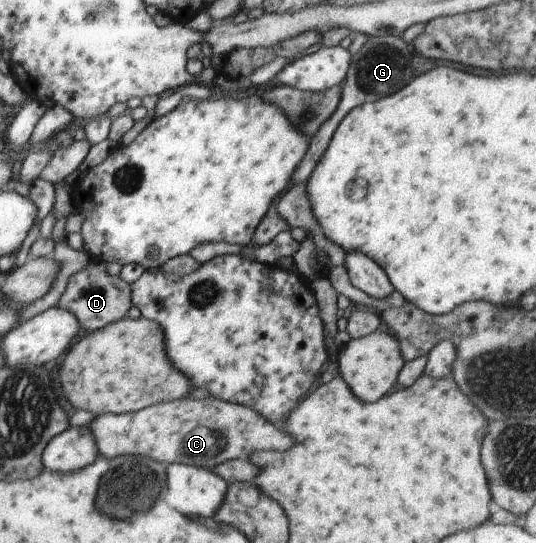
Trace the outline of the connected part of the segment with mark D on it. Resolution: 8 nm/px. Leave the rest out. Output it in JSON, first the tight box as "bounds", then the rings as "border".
{"bounds":[58,260,133,332],"border":[[[92,260],[90,265],[82,271],[70,276],[66,286],[66,293],[58,302],[58,307],[69,311],[78,319],[80,327],[86,332],[102,329],[109,323],[120,321],[133,306],[131,301],[131,287],[120,276],[110,275],[106,271],[107,262]]]}

